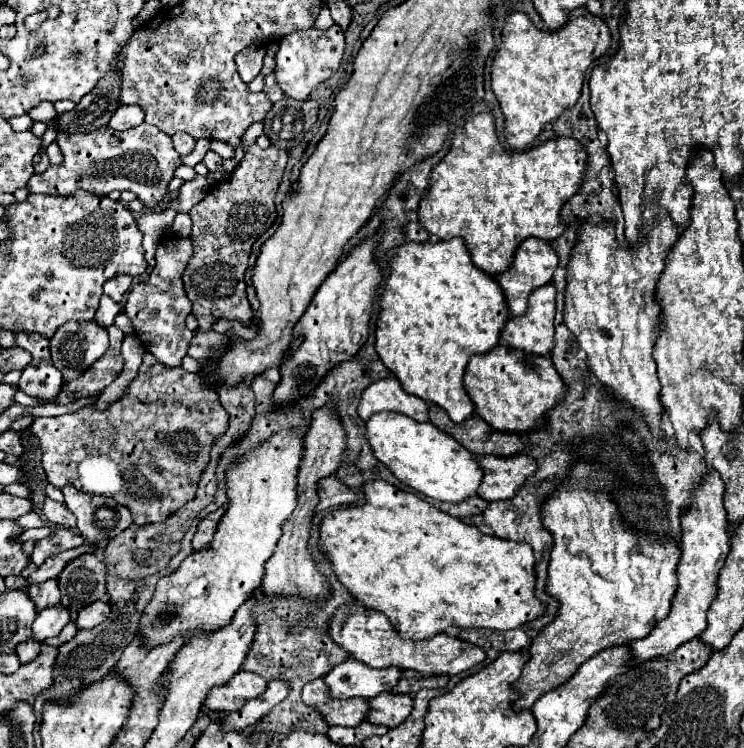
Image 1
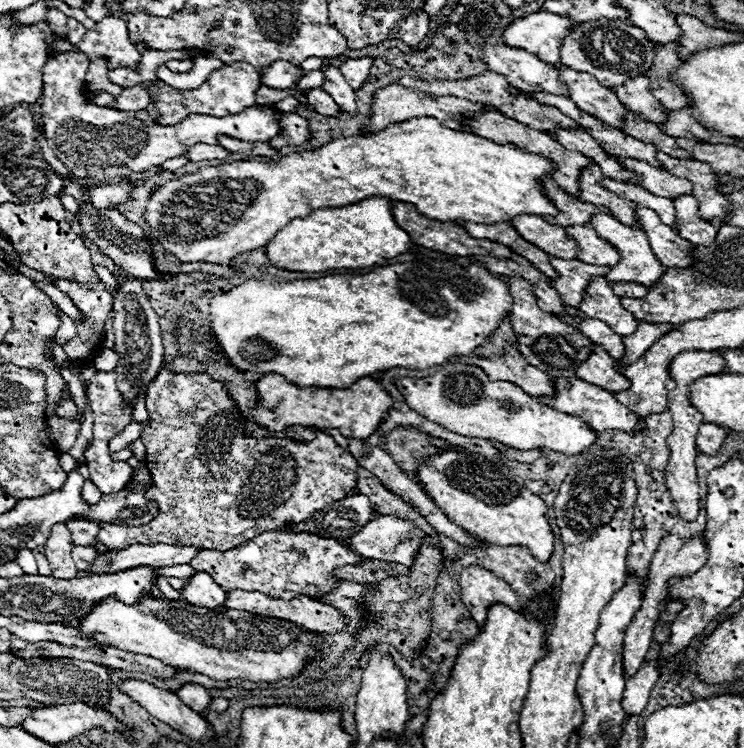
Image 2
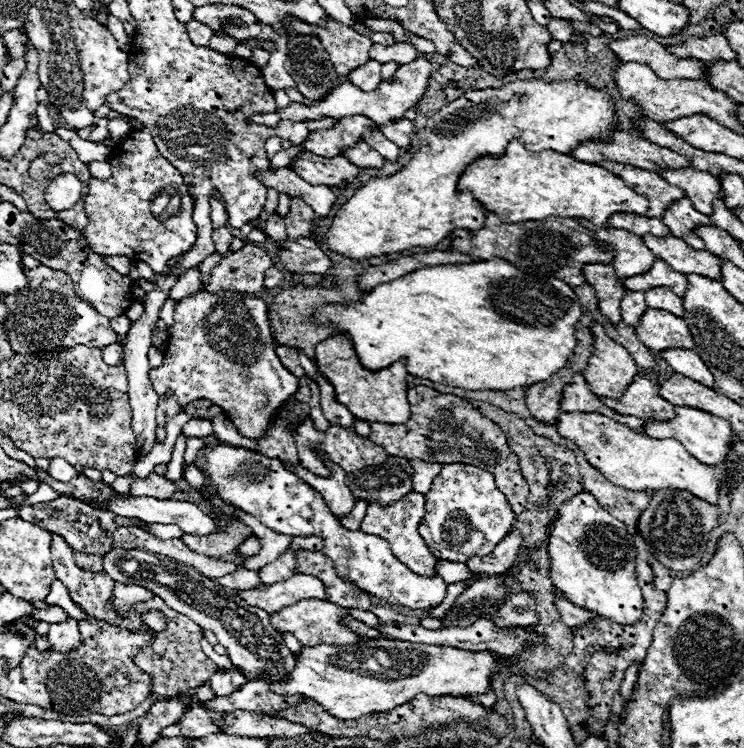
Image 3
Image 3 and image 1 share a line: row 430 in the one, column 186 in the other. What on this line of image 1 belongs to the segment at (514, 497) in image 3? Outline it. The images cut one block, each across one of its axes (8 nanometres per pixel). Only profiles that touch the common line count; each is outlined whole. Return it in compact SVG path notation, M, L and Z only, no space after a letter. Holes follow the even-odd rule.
M146 352L128 394L108 410L100 412L94 406L86 406L74 414L58 418L36 418L30 430L40 440L42 468L54 488L74 486L86 494L114 498L132 512L132 522L136 526L144 526L162 522L196 498L200 476L210 460L210 448L228 430L228 412L220 406L216 388L206 384L204 378L190 374L184 368L164 368L150 352ZM180 386L188 386L188 394Z

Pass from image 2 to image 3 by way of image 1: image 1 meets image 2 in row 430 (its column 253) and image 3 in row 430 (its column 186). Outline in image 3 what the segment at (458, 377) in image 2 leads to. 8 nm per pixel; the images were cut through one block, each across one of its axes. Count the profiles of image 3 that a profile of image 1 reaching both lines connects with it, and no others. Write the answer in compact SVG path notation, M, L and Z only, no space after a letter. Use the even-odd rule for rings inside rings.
M560 412L556 418L558 434L572 440L584 458L596 466L596 470L620 488L628 488L634 492L654 492L662 488L678 488L688 490L694 496L716 504L718 502L718 484L726 484L728 472L718 470L714 466L706 466L698 462L694 456L686 452L686 448L674 440L656 440L642 432L636 432L624 424L618 424L602 414L586 414L586 412Z

